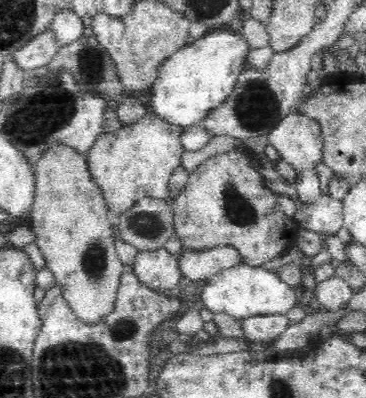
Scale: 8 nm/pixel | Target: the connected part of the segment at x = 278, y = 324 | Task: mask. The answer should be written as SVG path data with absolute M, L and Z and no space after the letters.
M254 316L239 320L241 334L251 342L273 342L289 324L286 316Z

